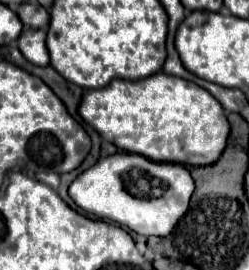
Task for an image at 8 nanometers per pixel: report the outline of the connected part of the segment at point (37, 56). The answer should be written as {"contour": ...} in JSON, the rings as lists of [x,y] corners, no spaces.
{"contour":[[[25,27],[19,37],[19,49],[27,61],[35,65],[49,65],[49,51],[47,51],[47,31],[45,29],[31,29]]]}

